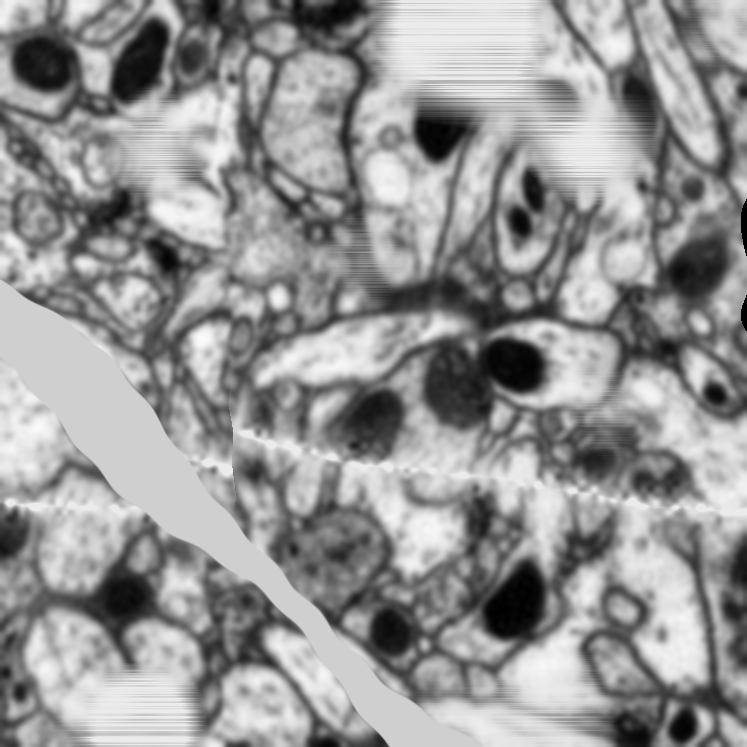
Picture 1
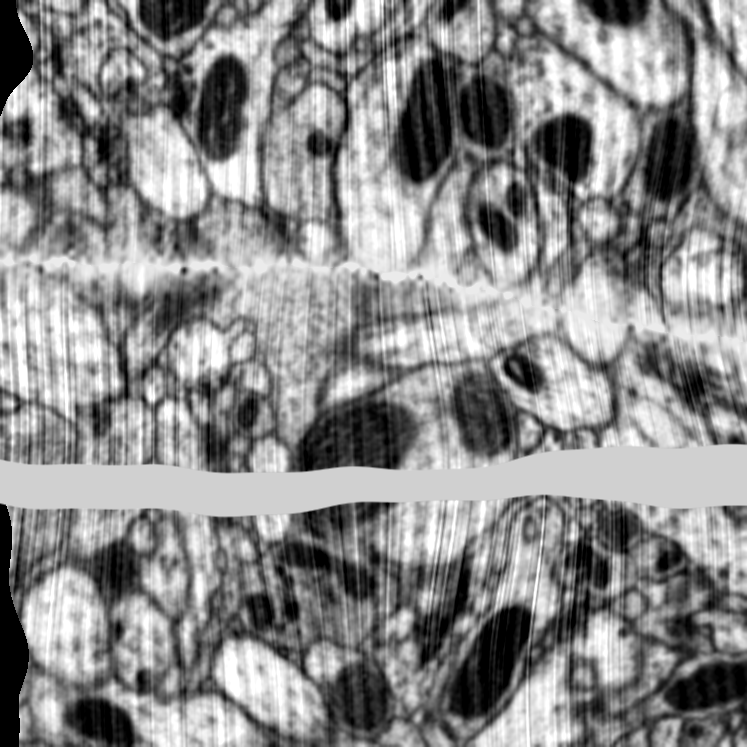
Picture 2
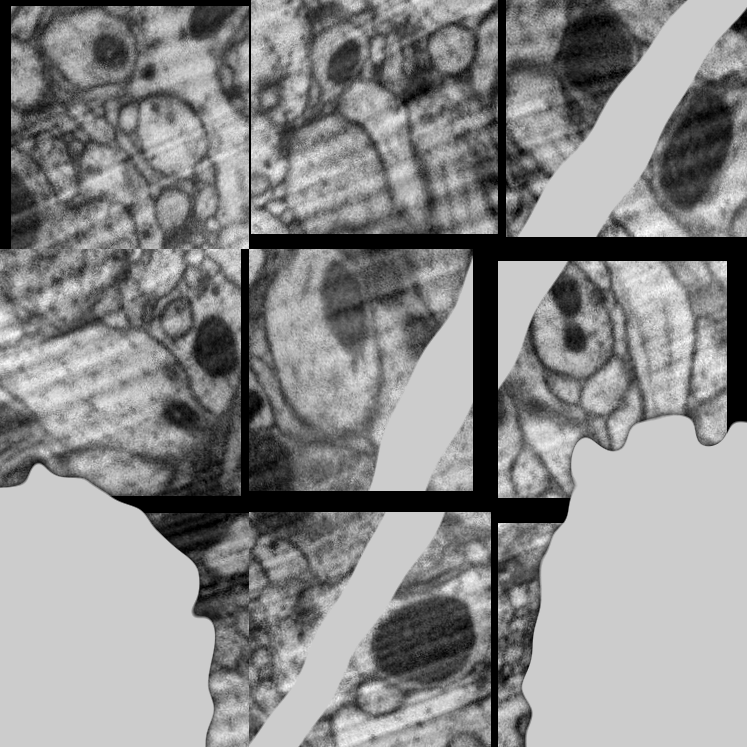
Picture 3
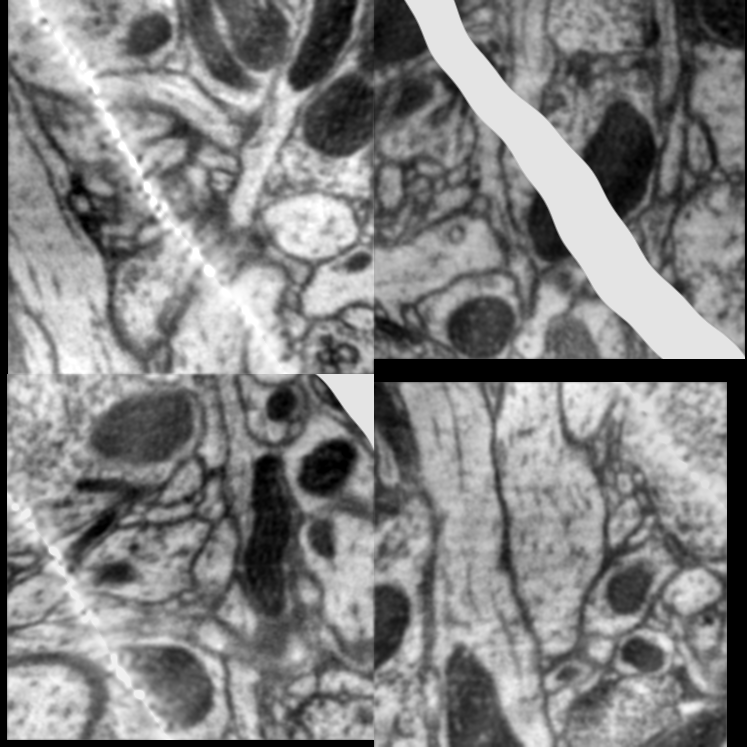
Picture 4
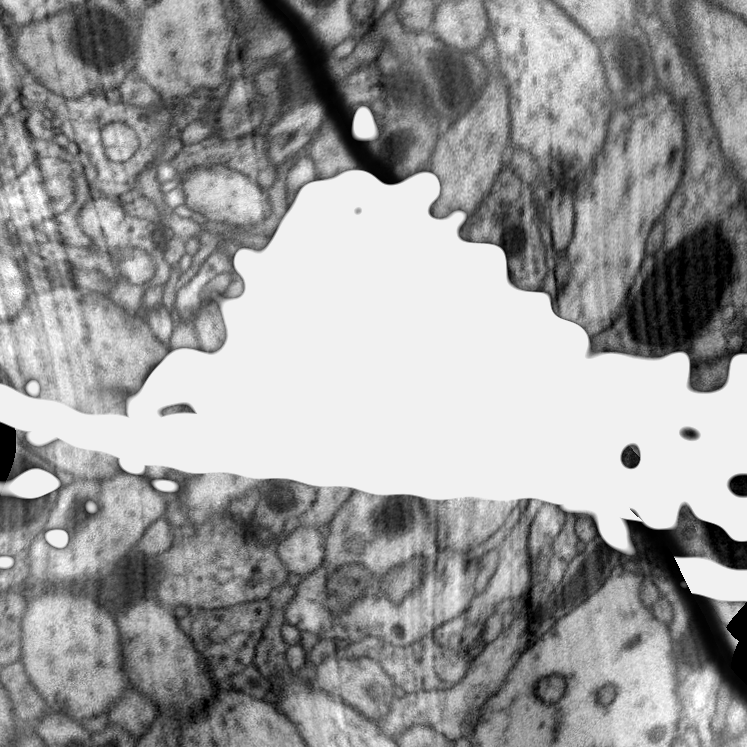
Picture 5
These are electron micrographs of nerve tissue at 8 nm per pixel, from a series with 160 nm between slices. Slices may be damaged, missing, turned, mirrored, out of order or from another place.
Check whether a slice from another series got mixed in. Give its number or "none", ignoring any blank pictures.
4

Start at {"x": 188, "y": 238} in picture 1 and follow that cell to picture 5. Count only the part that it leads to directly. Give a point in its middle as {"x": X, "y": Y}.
{"x": 218, "y": 192}

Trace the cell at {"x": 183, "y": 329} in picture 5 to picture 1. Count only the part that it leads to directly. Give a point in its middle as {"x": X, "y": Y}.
{"x": 184, "y": 426}

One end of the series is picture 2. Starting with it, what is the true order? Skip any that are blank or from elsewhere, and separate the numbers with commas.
2, 1, 5, 3

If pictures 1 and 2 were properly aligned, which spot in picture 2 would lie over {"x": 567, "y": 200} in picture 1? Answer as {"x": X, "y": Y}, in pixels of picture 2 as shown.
{"x": 561, "y": 222}

